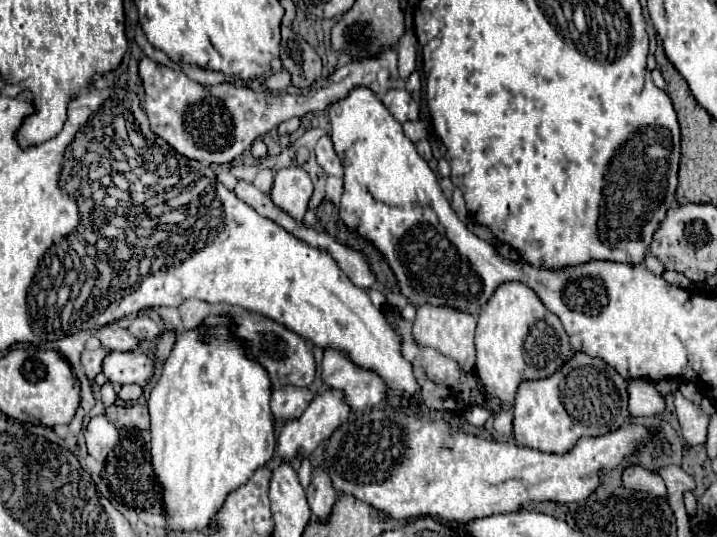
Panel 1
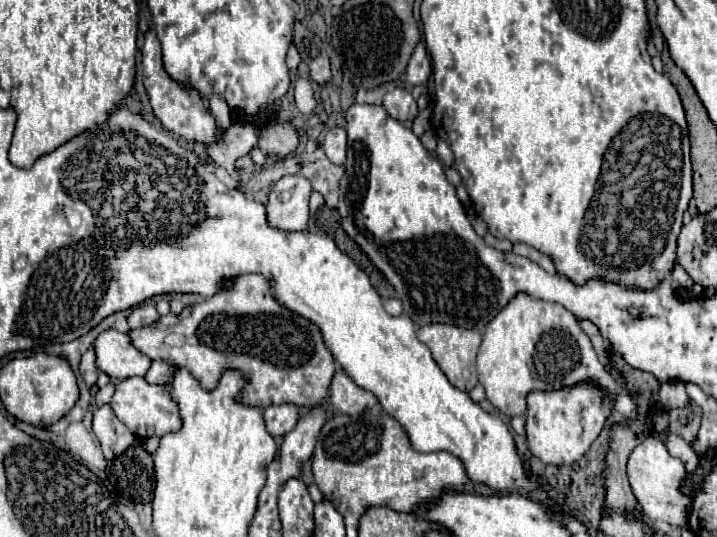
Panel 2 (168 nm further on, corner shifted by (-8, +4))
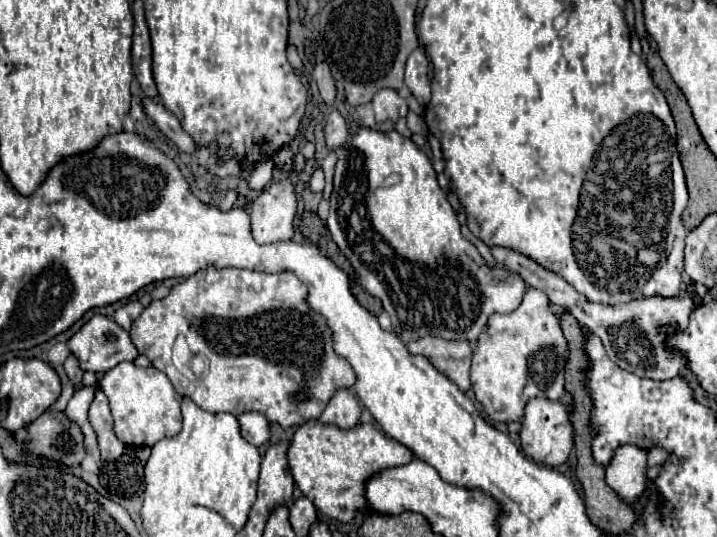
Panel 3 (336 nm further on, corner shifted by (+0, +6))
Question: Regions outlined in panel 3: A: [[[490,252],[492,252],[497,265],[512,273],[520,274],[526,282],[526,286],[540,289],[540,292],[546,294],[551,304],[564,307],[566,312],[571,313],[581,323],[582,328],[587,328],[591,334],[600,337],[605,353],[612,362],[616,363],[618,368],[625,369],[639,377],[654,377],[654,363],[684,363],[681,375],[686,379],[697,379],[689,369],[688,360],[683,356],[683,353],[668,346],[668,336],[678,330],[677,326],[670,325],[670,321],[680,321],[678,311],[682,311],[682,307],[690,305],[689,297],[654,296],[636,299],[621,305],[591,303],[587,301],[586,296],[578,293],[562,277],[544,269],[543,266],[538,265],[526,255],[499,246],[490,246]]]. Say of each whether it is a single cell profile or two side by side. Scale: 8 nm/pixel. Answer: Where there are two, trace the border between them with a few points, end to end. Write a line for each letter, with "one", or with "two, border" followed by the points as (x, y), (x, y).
A: one

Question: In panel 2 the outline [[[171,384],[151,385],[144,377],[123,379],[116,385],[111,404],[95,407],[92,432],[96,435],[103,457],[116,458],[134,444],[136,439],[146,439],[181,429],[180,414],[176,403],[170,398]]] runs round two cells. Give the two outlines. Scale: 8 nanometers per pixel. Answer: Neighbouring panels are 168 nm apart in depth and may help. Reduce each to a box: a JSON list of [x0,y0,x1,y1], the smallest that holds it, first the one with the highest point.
[[111,377,181,439],[92,404,136,460]]

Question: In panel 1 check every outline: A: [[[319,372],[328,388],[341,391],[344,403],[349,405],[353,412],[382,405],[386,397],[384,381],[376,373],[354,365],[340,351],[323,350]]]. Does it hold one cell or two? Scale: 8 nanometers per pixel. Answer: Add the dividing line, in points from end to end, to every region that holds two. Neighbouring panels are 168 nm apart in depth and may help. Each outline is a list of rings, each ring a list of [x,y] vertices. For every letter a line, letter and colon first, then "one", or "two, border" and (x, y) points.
A: one

